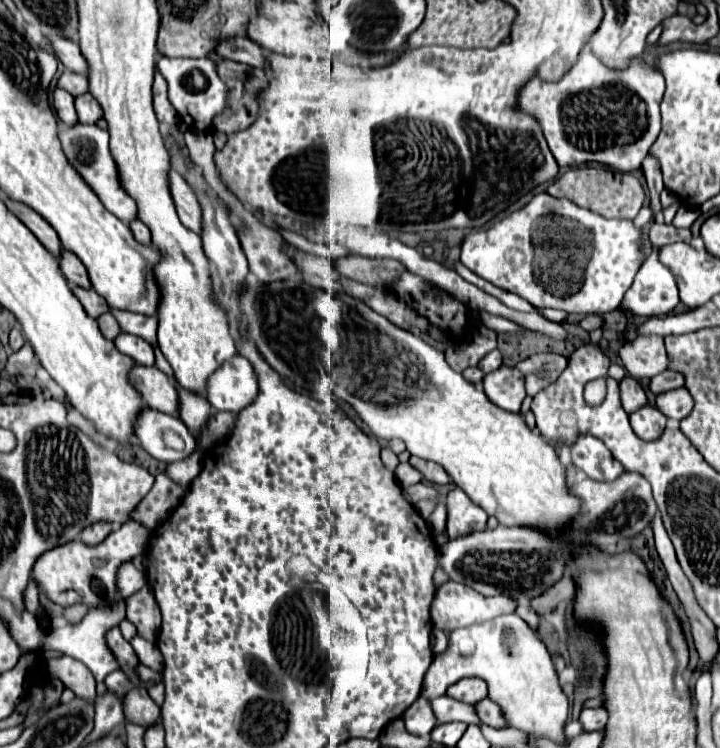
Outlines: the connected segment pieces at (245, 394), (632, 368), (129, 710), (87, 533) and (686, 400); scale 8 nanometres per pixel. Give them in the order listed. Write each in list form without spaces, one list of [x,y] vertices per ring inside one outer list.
[[[243,356],[231,358],[207,382],[207,400],[217,410],[239,412],[253,404],[259,394],[257,374]]]
[[[639,336],[633,342],[625,342],[619,350],[619,358],[627,374],[635,380],[653,378],[669,368],[669,356],[659,336]]]
[[[135,688],[133,694],[127,694],[123,700],[125,720],[139,724],[143,728],[155,726],[161,722],[161,708],[151,700],[145,688]]]
[[[97,522],[97,524],[91,524],[87,526],[83,532],[81,532],[81,540],[85,544],[99,544],[107,538],[107,534],[113,530],[113,524],[109,522]]]
[[[677,388],[677,390],[669,390],[663,392],[661,396],[657,396],[657,408],[673,420],[683,420],[691,414],[693,410],[693,396],[685,390],[685,388]]]

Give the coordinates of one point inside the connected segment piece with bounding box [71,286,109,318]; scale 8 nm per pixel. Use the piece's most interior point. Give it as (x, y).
(94, 305)

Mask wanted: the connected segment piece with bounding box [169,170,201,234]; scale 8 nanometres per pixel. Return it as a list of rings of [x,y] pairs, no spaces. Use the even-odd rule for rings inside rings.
[[[169,170],[169,190],[171,190],[171,198],[175,202],[181,222],[189,230],[199,234],[201,232],[201,206],[193,190],[189,190],[189,184],[175,170]]]

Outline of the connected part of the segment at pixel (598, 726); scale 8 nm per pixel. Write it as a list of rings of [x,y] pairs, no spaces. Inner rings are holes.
[[[583,708],[581,722],[587,732],[603,730],[607,726],[607,710],[605,708]]]

